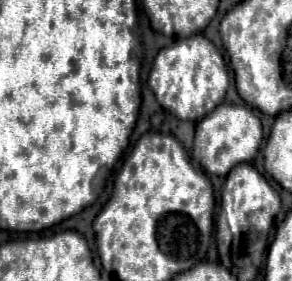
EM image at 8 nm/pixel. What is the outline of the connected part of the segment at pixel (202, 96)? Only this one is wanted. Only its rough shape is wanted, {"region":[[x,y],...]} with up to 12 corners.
{"region":[[202,34],[162,48],[148,86],[198,122],[222,104],[228,70]]}

